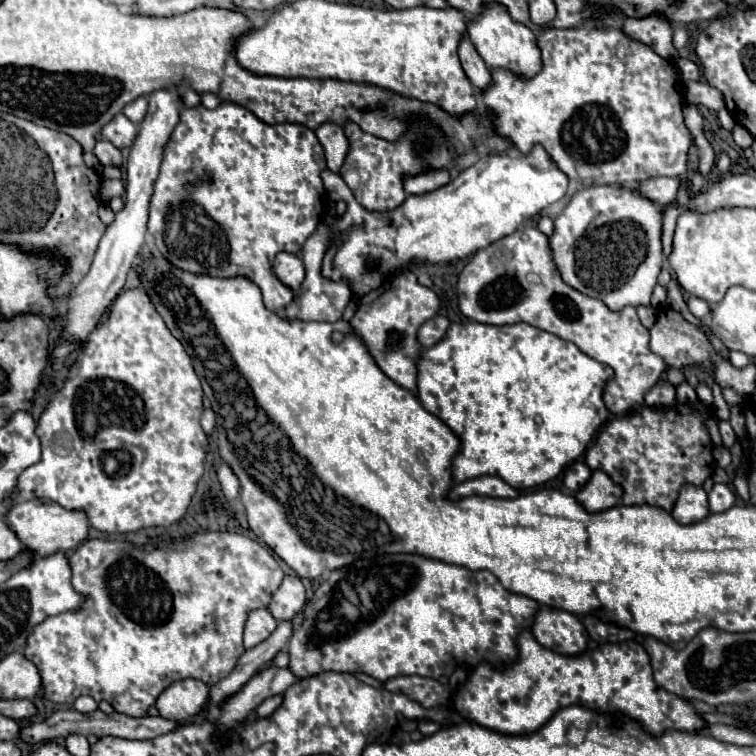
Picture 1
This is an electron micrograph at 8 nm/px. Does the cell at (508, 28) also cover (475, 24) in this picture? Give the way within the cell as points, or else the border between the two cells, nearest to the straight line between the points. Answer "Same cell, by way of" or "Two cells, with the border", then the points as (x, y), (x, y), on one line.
Same cell, by way of (506, 24)

